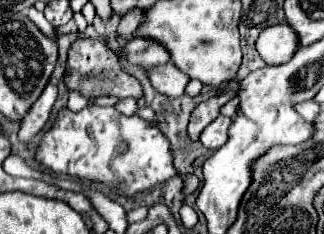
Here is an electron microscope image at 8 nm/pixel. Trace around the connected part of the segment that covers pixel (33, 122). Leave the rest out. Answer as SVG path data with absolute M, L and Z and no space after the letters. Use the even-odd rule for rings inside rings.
M47 84L45 90L41 92L41 96L37 98L37 102L35 102L35 104L31 106L31 110L27 112L27 118L23 118L23 122L21 122L19 138L21 138L23 142L33 140L33 136L37 136L37 134L45 128L55 98L57 98L57 88L55 88L53 84Z

